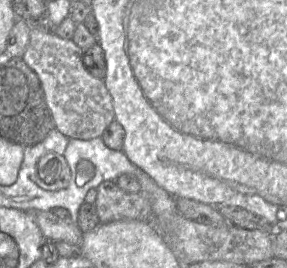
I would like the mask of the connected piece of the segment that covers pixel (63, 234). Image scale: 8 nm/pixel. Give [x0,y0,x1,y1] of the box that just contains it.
[30,211,83,246]

